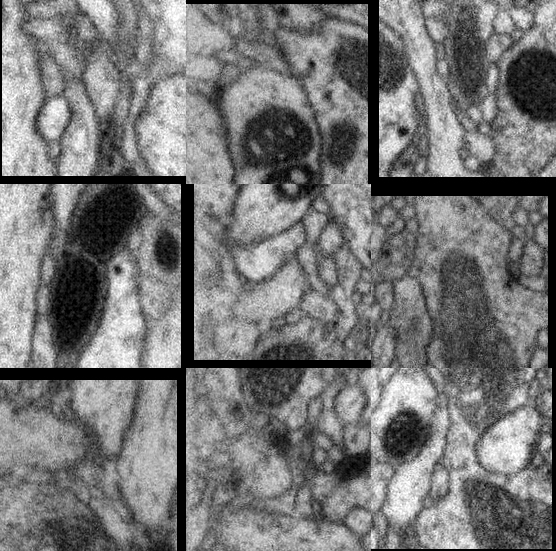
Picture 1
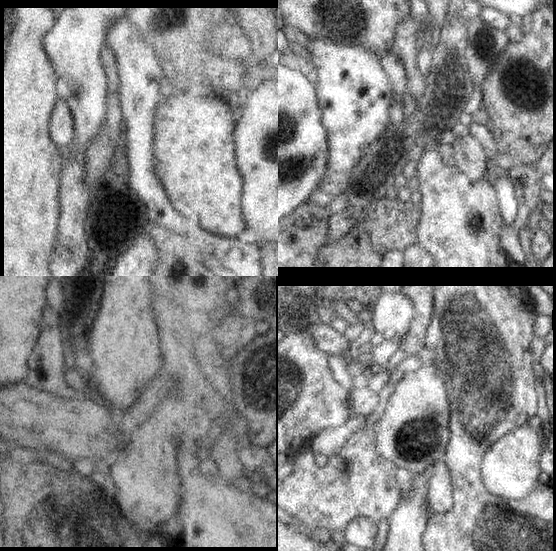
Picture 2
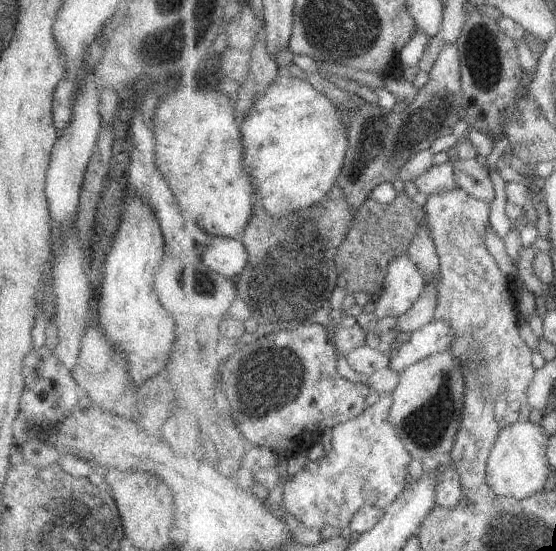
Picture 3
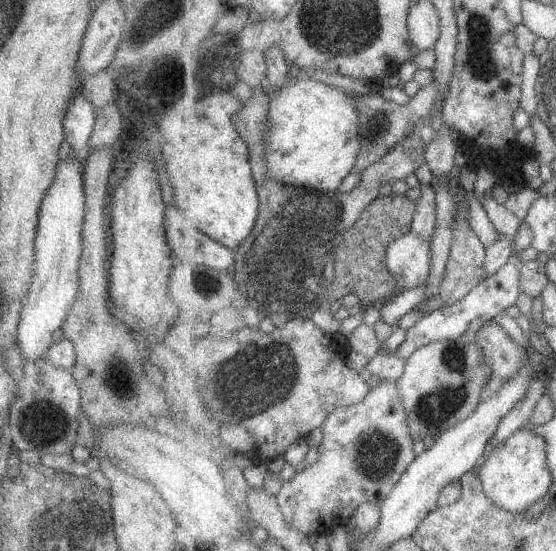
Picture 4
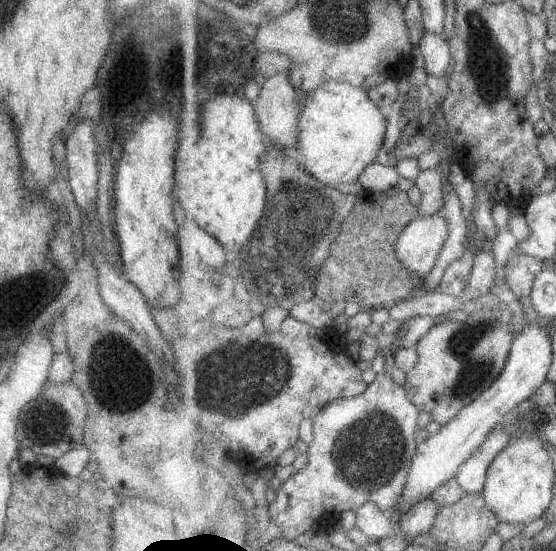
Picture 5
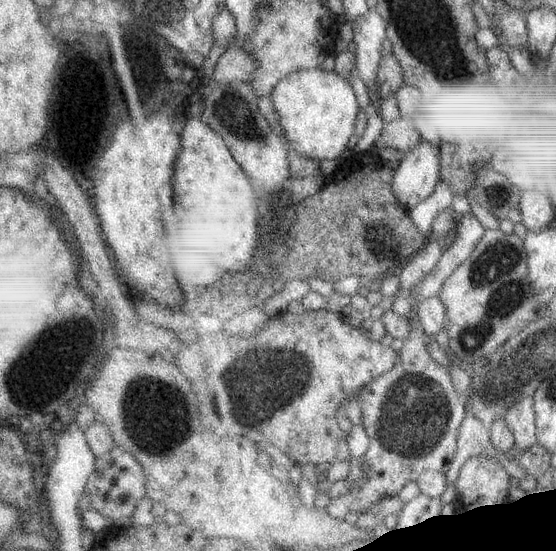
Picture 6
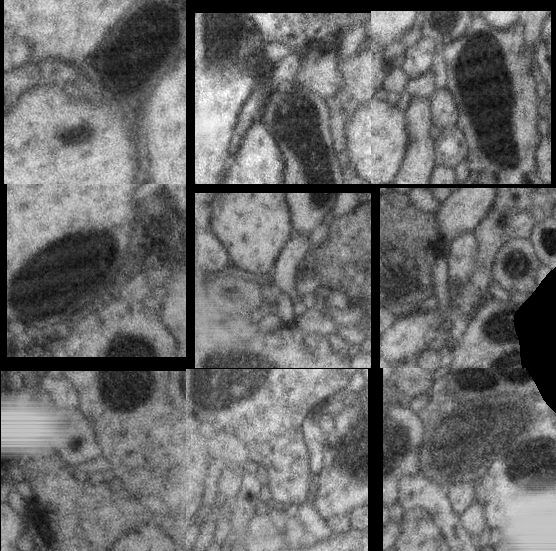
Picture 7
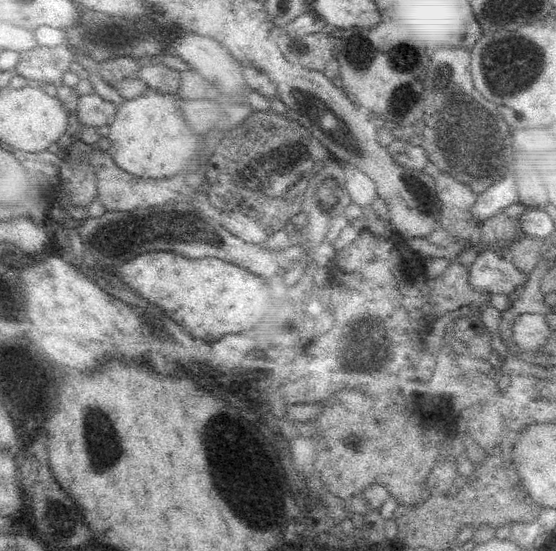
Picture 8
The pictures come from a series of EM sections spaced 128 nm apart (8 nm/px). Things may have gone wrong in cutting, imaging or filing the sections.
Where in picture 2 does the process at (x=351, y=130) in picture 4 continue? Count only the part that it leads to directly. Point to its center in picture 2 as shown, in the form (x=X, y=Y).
(x=278, y=135)

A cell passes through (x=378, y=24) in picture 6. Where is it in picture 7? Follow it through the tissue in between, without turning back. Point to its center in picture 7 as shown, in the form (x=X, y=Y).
(x=421, y=161)

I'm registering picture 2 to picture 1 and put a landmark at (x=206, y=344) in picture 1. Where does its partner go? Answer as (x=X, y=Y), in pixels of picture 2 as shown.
(x=196, y=348)

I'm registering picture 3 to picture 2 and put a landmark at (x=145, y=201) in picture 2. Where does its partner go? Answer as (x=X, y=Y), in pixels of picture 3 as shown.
(x=141, y=194)

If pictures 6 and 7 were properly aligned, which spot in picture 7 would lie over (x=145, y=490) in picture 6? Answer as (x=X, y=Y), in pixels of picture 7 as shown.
(x=90, y=447)

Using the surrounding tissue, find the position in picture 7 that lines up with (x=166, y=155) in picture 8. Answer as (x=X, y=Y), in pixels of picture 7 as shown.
(x=375, y=157)

